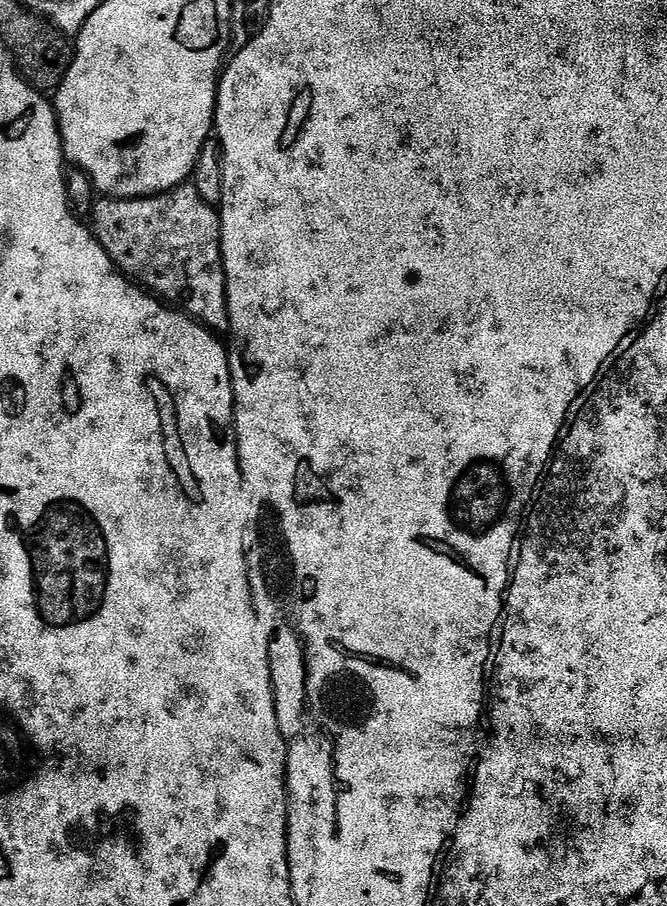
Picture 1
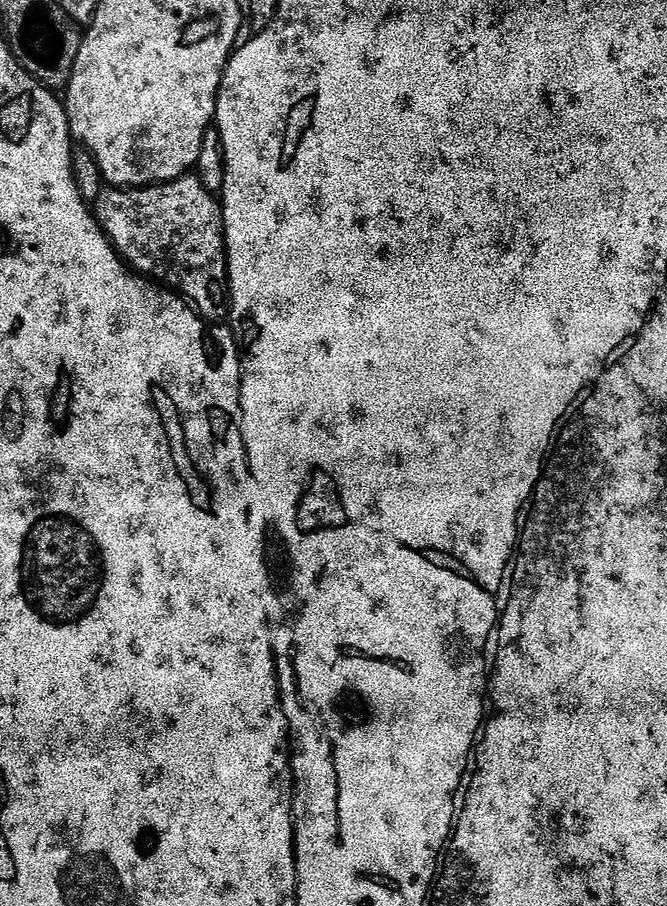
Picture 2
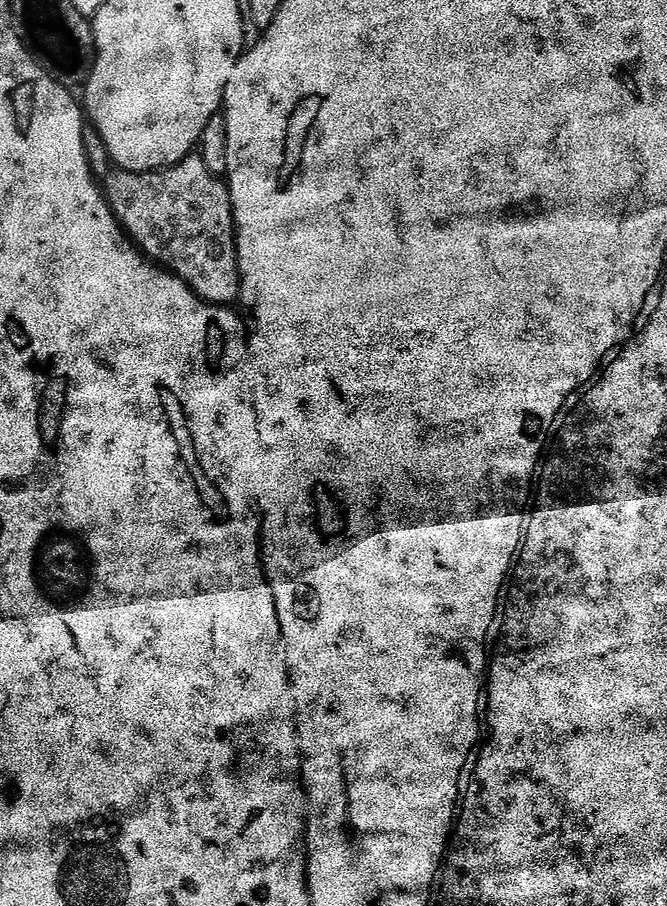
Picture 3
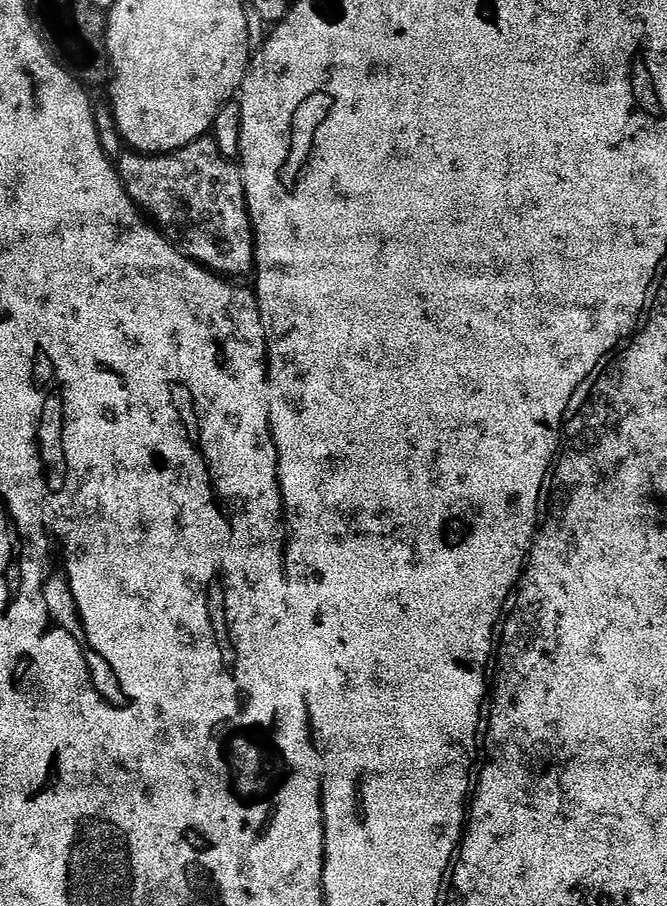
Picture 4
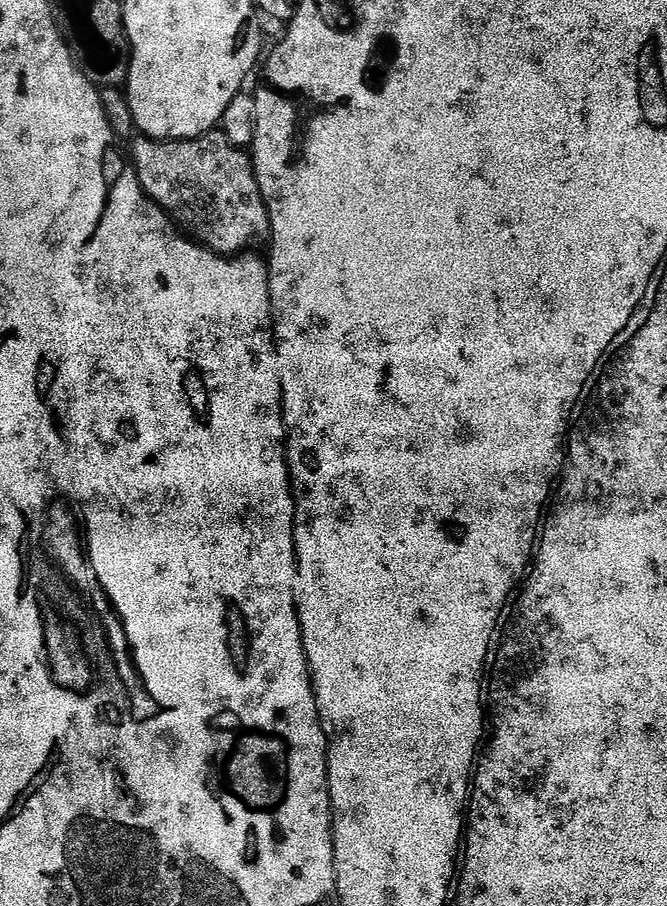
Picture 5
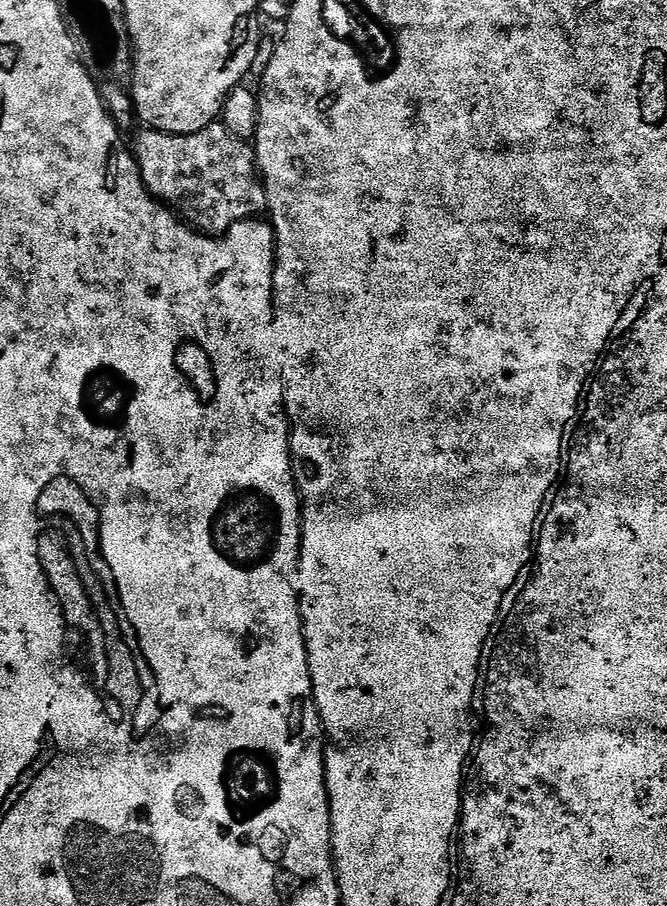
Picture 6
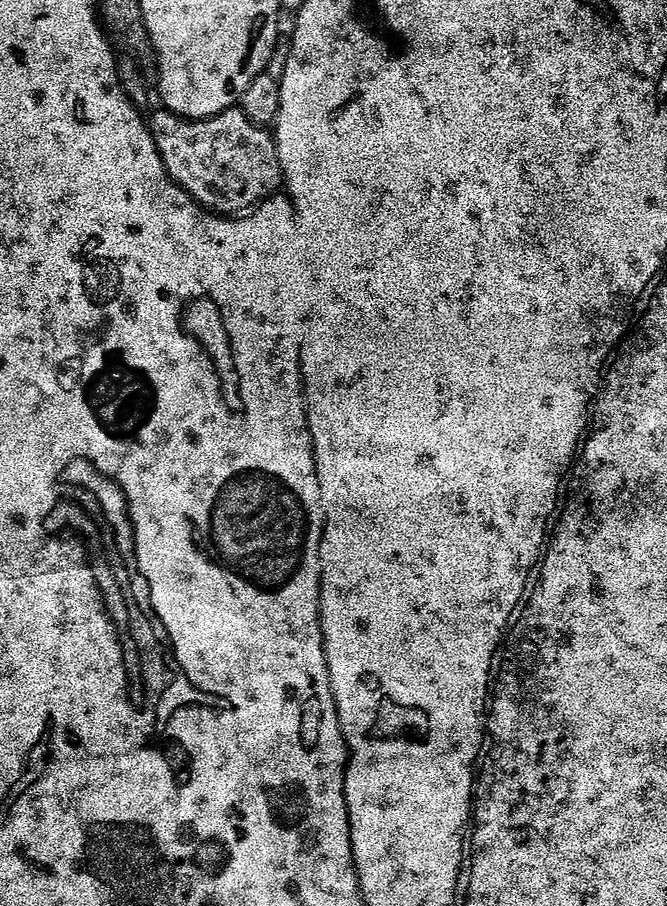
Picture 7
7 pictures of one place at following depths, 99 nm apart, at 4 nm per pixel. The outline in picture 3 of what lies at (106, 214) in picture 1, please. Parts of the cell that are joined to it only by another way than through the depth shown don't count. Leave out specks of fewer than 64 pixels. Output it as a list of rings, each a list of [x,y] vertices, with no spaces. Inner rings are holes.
[[[200,154],[187,156],[169,168],[156,172],[112,170],[102,191],[120,221],[120,227],[132,237],[145,256],[182,278],[209,304],[232,306],[240,298],[240,267],[236,253],[236,223],[228,185],[208,169]]]

